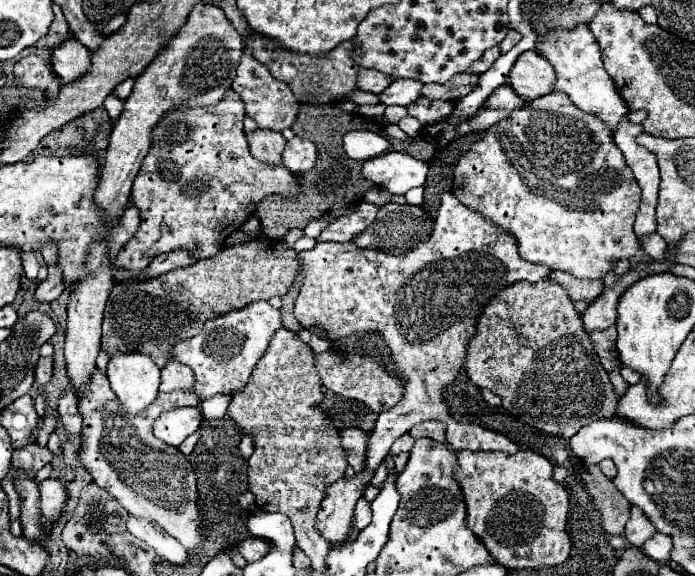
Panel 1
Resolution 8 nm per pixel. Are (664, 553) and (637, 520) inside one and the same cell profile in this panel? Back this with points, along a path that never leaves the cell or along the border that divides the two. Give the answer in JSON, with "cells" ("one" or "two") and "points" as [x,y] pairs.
{"cells":"two","points":[[641,548],[641,546],[646,541],[648,541],[648,539],[650,539],[650,537],[652,537],[654,533],[657,532]]}

